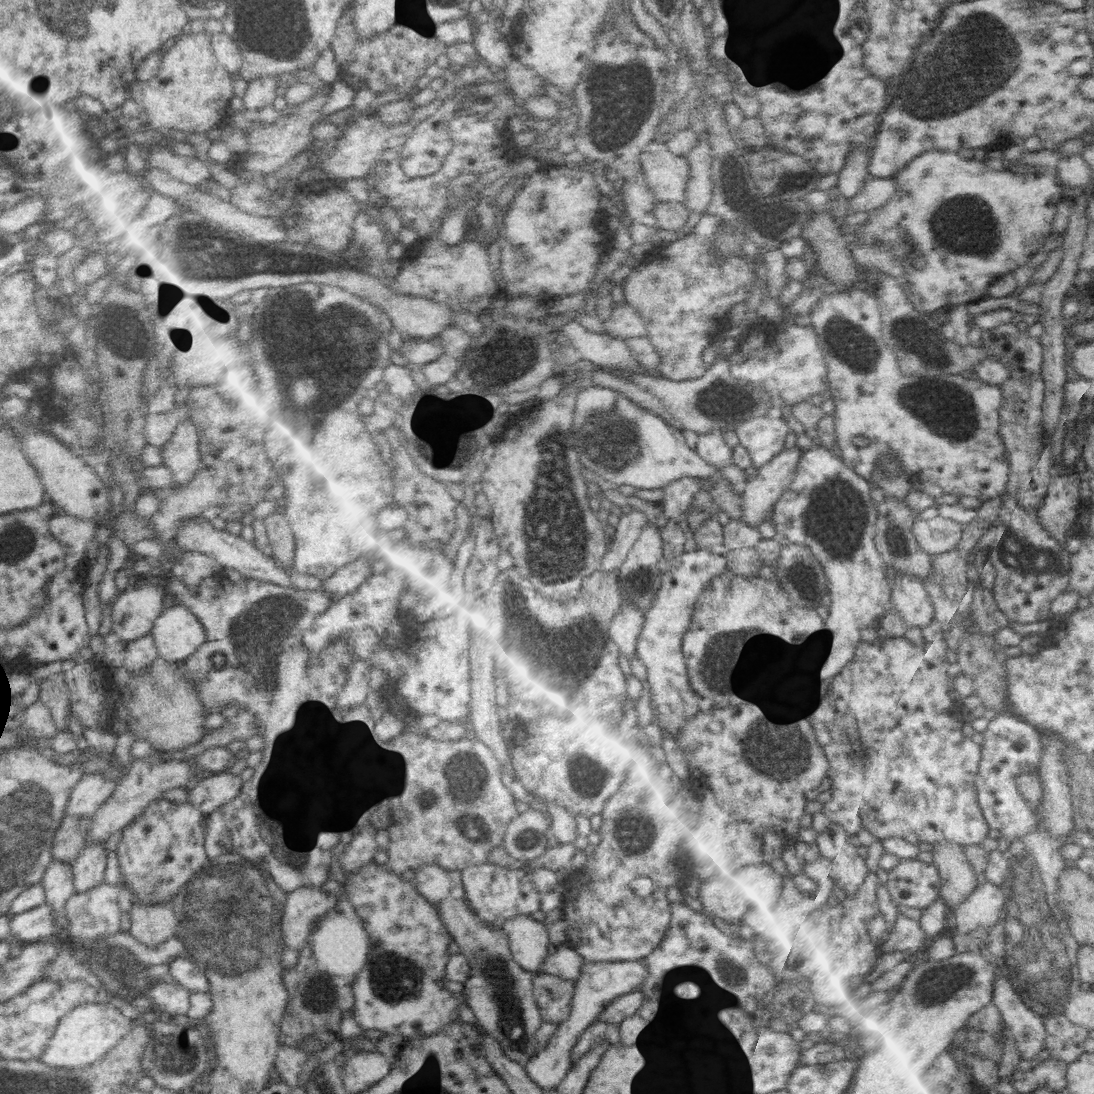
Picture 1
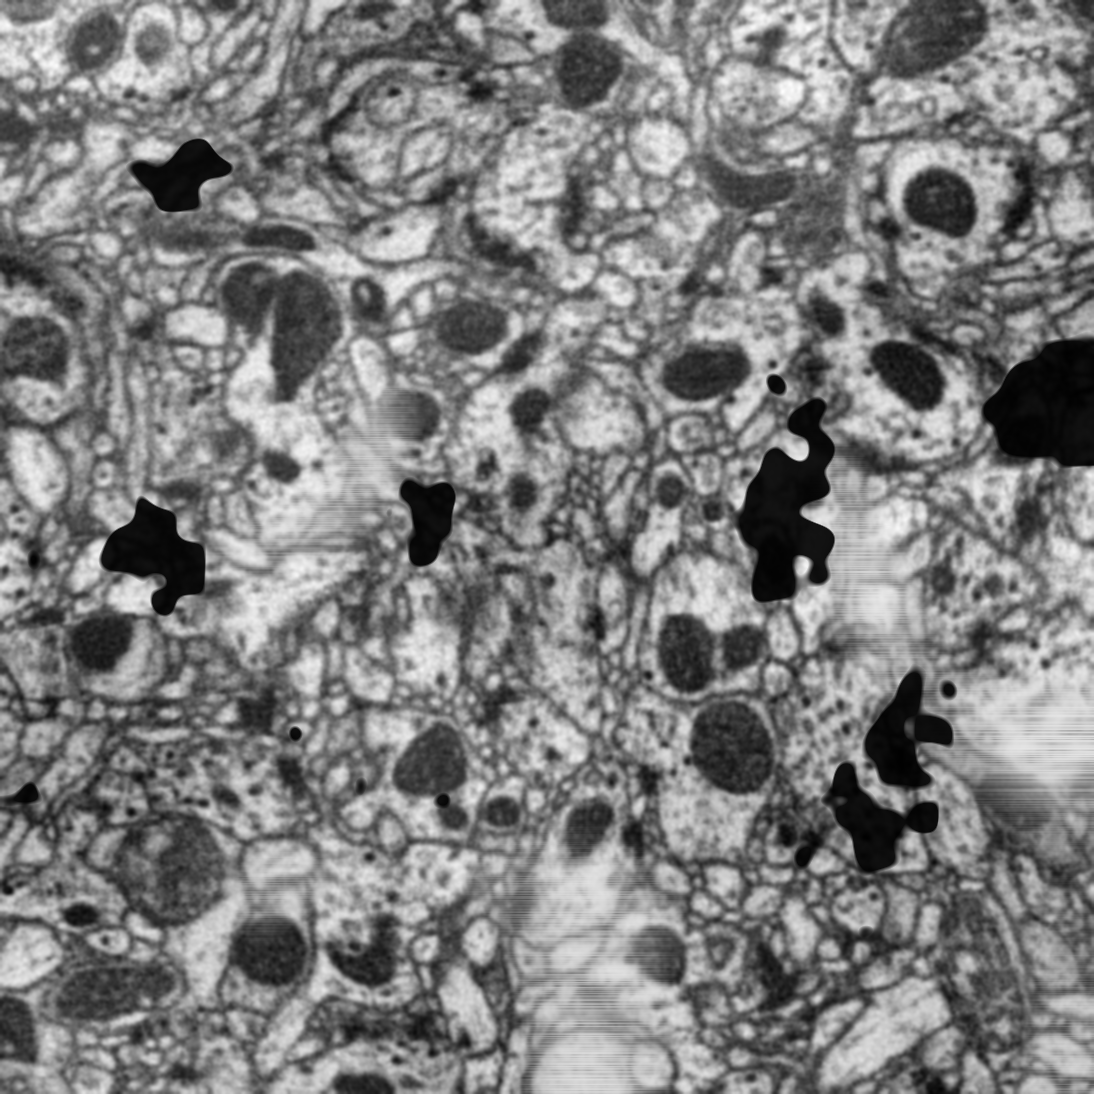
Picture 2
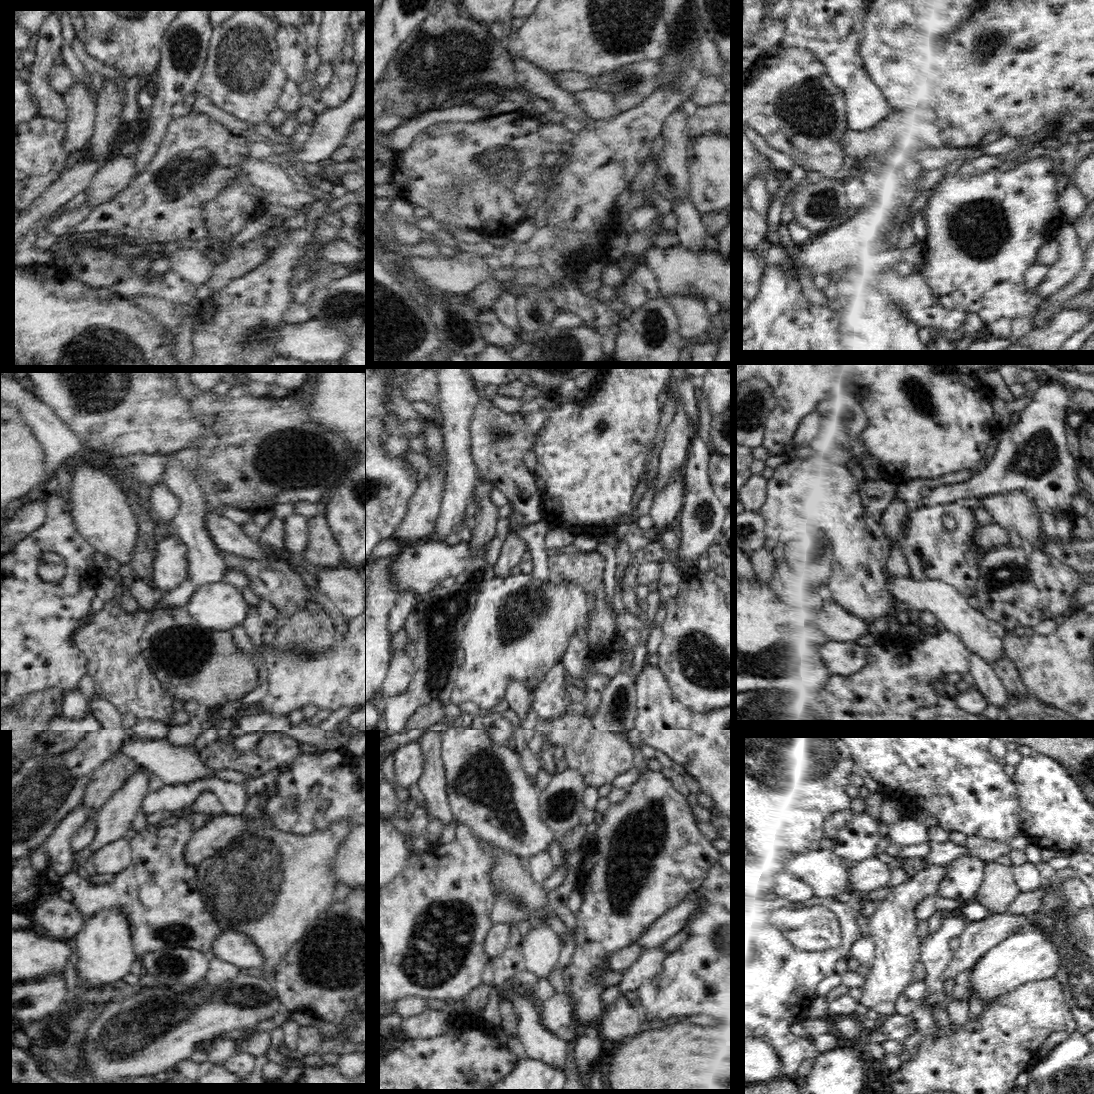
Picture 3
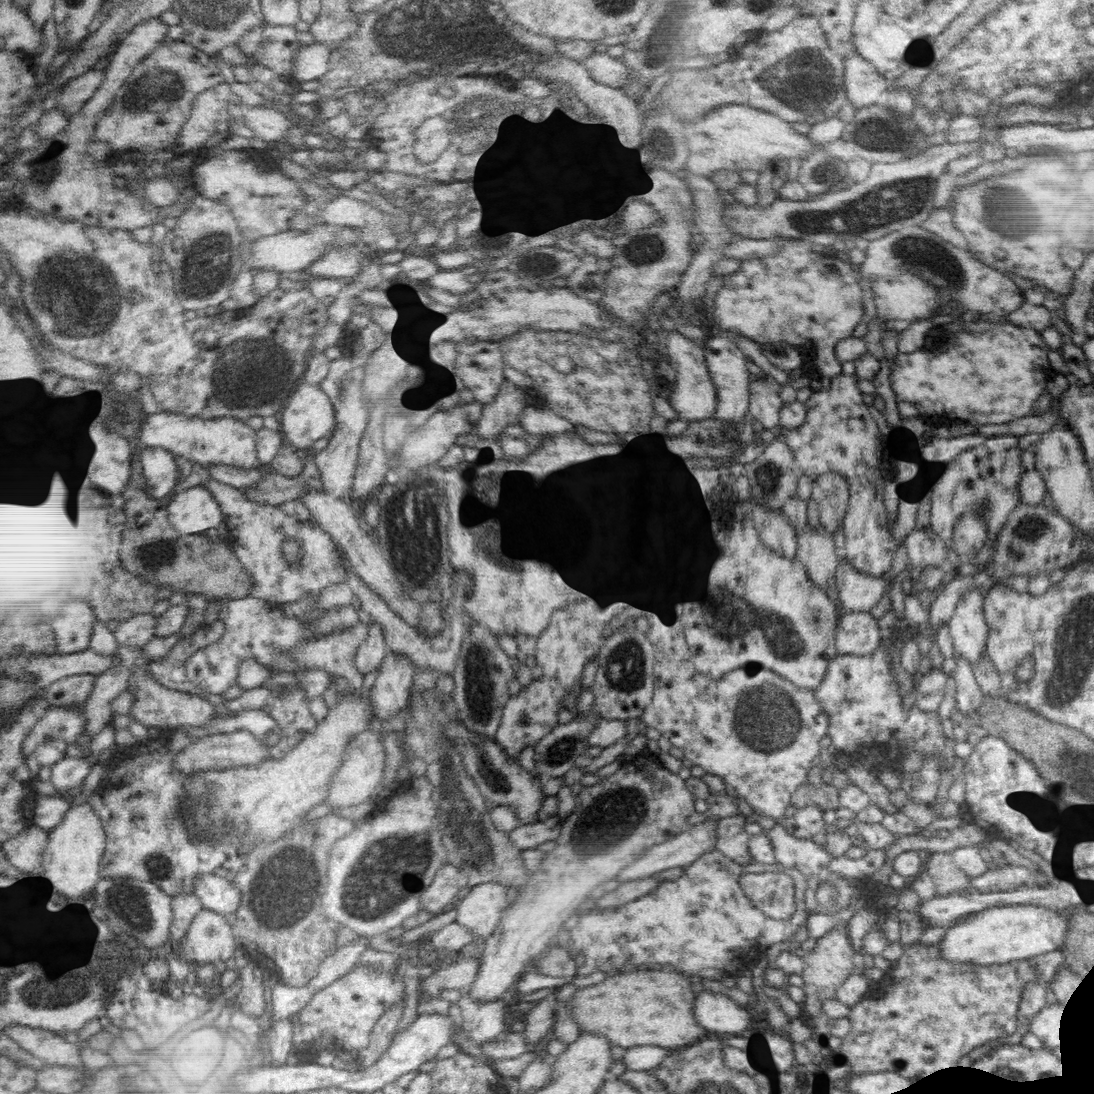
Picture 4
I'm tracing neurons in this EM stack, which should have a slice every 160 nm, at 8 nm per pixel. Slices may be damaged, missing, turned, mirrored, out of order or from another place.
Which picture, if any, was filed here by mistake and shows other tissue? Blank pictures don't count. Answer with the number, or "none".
none

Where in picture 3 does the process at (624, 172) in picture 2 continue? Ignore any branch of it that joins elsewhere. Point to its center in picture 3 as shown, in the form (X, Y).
(690, 230)

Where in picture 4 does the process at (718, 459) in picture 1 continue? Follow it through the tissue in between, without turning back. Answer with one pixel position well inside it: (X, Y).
(766, 402)

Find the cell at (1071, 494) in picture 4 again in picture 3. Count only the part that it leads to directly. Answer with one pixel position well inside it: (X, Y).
(1019, 513)

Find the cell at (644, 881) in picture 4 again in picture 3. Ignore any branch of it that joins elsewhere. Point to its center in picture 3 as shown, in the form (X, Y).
(648, 965)

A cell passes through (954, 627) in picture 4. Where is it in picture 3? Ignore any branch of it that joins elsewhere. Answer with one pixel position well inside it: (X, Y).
(982, 635)

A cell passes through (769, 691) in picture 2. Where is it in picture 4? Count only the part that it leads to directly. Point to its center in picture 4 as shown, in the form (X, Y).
(859, 634)

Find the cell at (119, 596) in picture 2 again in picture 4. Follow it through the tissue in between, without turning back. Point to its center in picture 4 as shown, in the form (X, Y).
(194, 512)

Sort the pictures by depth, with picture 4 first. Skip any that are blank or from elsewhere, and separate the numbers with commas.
4, 3, 2, 1

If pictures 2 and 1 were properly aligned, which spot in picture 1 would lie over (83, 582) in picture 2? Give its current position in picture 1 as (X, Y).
(140, 609)

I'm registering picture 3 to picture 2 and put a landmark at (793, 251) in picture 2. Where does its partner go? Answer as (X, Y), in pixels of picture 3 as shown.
(826, 277)

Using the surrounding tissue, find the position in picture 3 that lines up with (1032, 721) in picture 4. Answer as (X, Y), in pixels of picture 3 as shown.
(1078, 743)

